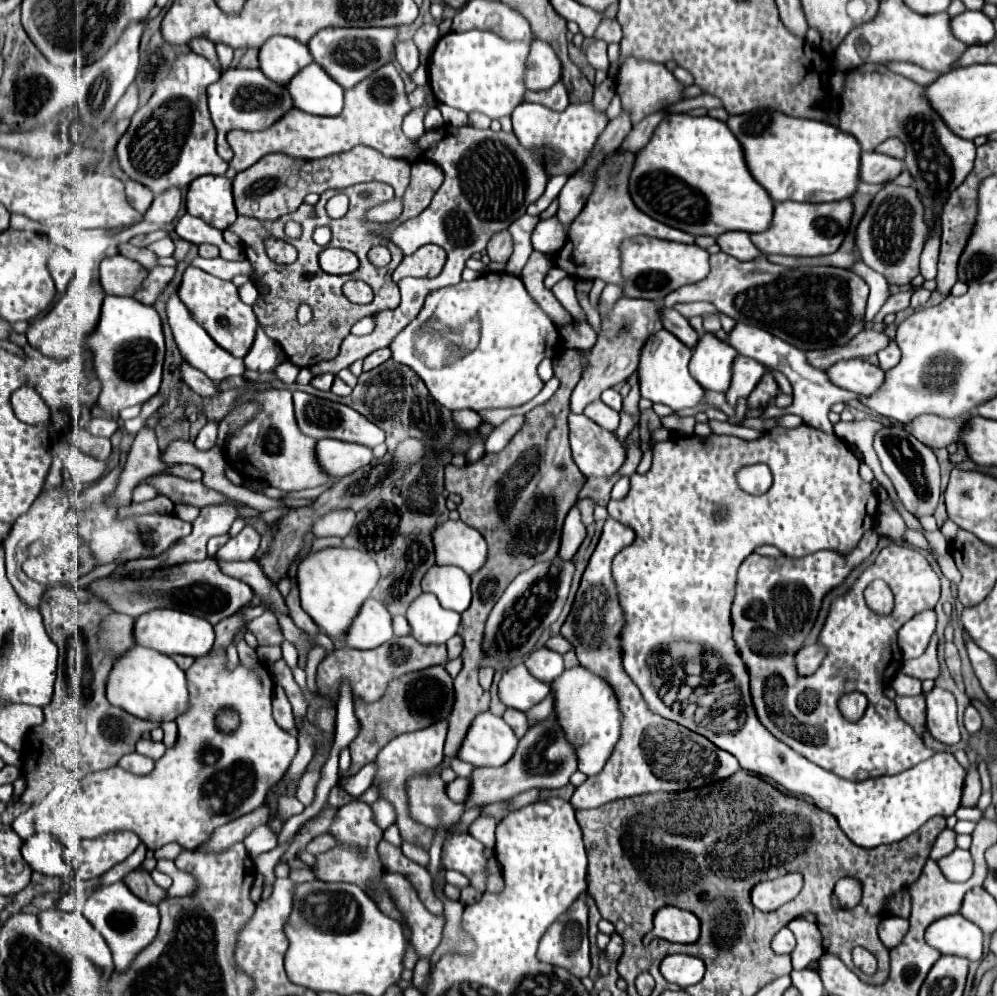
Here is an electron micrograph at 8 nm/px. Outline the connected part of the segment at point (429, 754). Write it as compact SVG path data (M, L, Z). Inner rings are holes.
M438 720L436 724L428 726L428 728L422 728L422 730L416 730L416 732L408 732L408 734L402 734L402 736L396 736L388 746L384 746L376 758L376 764L378 764L378 774L374 778L376 784L380 784L380 796L390 800L398 812L398 818L396 818L396 824L400 828L400 834L404 840L410 840L410 842L418 842L422 844L424 848L430 848L430 842L436 834L436 830L432 828L426 828L422 824L416 824L410 816L408 816L408 798L406 798L406 780L410 776L416 776L416 774L426 774L428 770L436 768L444 754L442 754L442 746L444 746L444 738L446 738L446 728L448 728L448 720Z

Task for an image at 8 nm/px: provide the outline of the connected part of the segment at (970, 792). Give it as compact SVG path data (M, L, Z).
M972 764L966 782L964 782L964 794L962 794L962 806L976 806L980 798L980 776L976 764Z

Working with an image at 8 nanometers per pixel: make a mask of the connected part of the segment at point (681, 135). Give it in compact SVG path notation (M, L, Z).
M668 114L660 126L656 126L656 132L652 134L652 140L646 144L646 148L636 152L636 164L628 180L628 192L632 192L636 208L640 208L644 214L692 236L706 234L716 238L728 230L742 230L750 234L764 232L770 226L774 210L774 202L768 192L748 172L740 142L732 136L724 122L710 116L696 118L690 114Z

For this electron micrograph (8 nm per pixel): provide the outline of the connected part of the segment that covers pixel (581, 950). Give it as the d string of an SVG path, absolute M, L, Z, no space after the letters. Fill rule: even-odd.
M582 894L566 914L562 914L550 928L548 932L542 936L540 940L540 948L538 948L538 958L546 964L552 966L560 966L568 972L572 972L574 976L578 976L580 980L588 976L590 972L590 948L588 948L588 908L584 904L584 896Z

